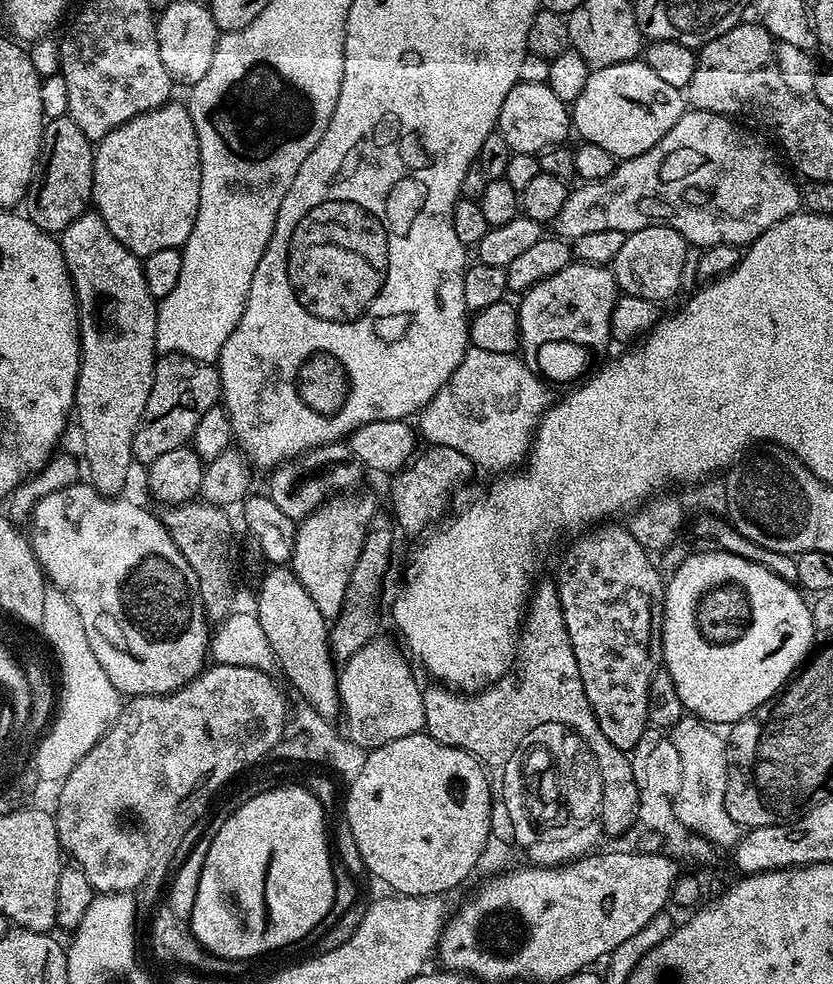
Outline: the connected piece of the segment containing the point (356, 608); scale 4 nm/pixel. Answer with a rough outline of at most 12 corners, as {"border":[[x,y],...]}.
{"border":[[377,510],[331,621],[343,666],[377,635],[376,611],[392,564],[389,513]]}

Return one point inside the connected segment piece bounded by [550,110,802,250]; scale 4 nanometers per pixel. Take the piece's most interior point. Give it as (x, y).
(712, 181)

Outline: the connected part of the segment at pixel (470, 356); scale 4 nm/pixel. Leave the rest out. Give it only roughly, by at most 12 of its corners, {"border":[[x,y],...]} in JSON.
{"border":[[469,347],[418,432],[504,474],[525,463],[549,385]]}

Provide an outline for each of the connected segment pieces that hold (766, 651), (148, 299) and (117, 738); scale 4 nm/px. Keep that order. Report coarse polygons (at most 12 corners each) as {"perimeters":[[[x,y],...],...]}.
{"perimeters":[[[711,550],[667,577],[662,668],[731,726],[814,648],[805,593]],[[83,212],[59,233],[80,314],[74,420],[116,498],[154,382],[141,257]],[[213,663],[134,696],[59,785],[61,849],[135,893],[190,806],[286,736]]]}

